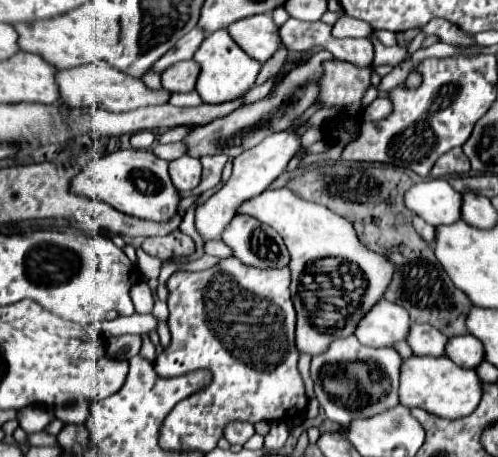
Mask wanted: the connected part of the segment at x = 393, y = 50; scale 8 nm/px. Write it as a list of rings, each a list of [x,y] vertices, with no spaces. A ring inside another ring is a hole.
[[[375,34],[369,36],[374,46],[374,60],[373,65],[375,67],[390,64],[396,66],[401,62],[407,54],[407,48],[400,47],[398,45],[392,47],[386,47],[377,40]]]

